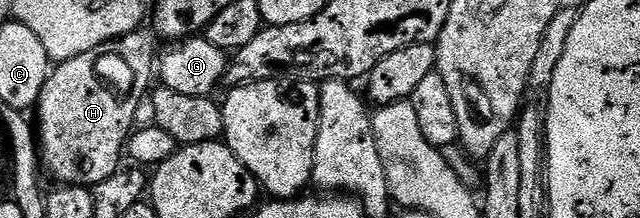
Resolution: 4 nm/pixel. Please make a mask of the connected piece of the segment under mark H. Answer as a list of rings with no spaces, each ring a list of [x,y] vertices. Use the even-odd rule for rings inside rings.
[[[142,26],[117,40],[108,40],[97,46],[95,52],[79,54],[75,58],[56,65],[49,81],[43,86],[41,99],[37,102],[36,111],[41,112],[41,128],[39,124],[39,160],[42,165],[49,164],[49,172],[61,186],[92,186],[103,182],[103,178],[111,178],[111,174],[120,171],[121,158],[124,159],[129,137],[137,122],[135,118],[139,110],[141,98],[150,91],[151,80],[155,78],[155,69],[159,51],[159,37],[149,26]],[[118,52],[133,68],[135,82],[133,91],[128,95],[119,95],[106,84],[96,72],[98,56]]]

